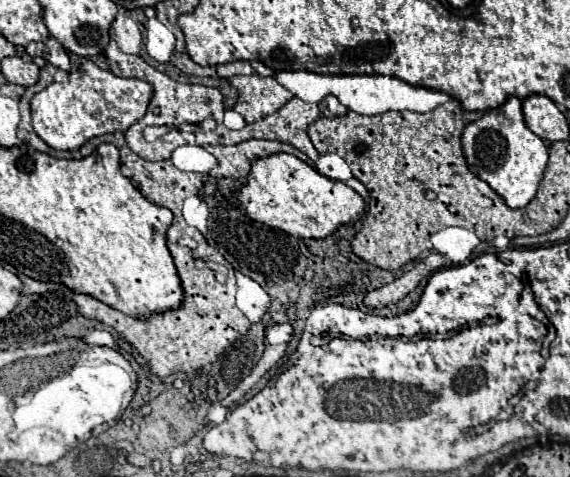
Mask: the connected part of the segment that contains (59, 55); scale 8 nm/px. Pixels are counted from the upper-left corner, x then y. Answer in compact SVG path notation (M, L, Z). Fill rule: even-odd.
M48 37L46 41L46 49L44 49L44 59L48 63L52 63L54 67L62 69L62 71L70 71L70 59L66 49L60 45L60 41L56 41L54 37Z

